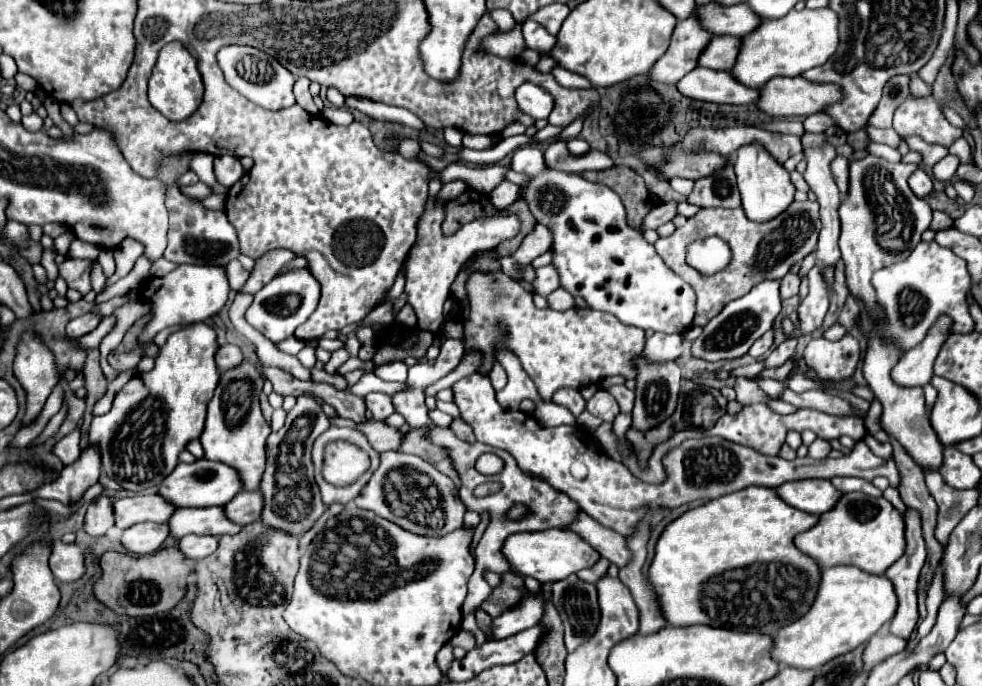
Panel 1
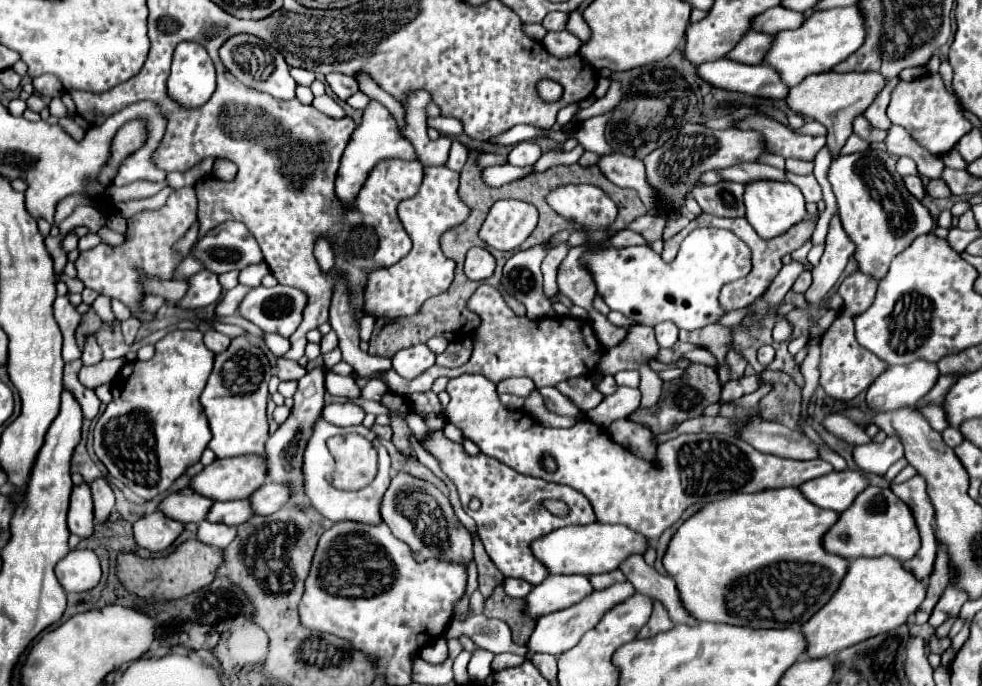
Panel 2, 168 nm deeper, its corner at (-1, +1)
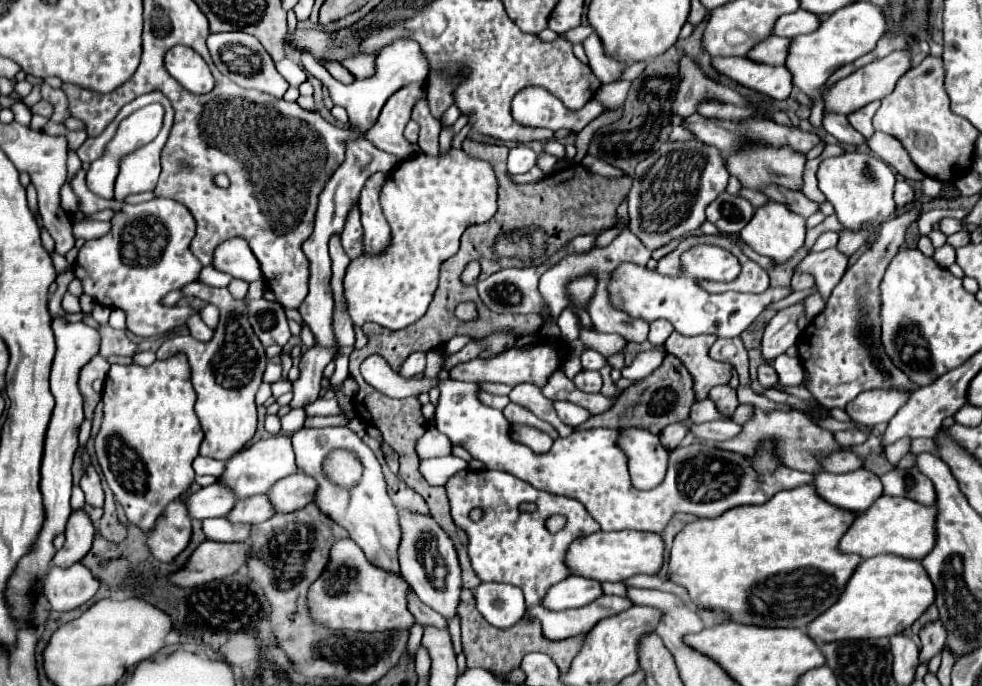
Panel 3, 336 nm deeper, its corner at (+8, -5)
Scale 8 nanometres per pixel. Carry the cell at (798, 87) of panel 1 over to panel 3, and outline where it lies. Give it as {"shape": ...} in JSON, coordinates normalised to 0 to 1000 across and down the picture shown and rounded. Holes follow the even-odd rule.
{"shape":[[[912,73],[908,79],[904,79],[898,87],[892,87],[888,93],[882,93],[880,99],[872,102],[870,108],[862,111],[859,117],[851,120],[845,131],[837,128],[837,140],[839,140],[839,160],[843,163],[853,163],[853,166],[868,166],[870,160],[882,155],[888,146],[898,146],[902,137],[906,137],[912,125],[912,120],[929,99],[929,76],[927,73]]]}

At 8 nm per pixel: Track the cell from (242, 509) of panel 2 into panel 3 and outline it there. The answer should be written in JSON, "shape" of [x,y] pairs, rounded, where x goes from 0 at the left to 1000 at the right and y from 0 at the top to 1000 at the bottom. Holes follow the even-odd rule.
{"shape":[[[261,720],[255,726],[242,729],[242,738],[232,749],[236,761],[251,761],[251,764],[265,764],[271,761],[281,749],[279,735],[275,732],[273,720]]]}

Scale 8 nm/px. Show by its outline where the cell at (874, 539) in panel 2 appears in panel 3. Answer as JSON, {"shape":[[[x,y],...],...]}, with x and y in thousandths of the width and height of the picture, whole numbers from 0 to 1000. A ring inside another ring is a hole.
{"shape":[[[898,723],[886,743],[878,746],[868,770],[857,781],[855,802],[862,808],[876,808],[878,813],[894,810],[894,808],[914,808],[921,813],[939,816],[953,790],[953,735],[941,738],[929,726],[914,723]]]}

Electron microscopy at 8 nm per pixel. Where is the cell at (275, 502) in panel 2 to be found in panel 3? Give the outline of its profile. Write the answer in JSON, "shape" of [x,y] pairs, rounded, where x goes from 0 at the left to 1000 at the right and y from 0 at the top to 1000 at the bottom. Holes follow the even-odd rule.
{"shape":[[[303,688],[283,700],[273,720],[275,726],[279,726],[279,738],[283,738],[283,746],[295,746],[316,735],[320,729],[322,714],[324,703],[320,703],[318,694],[310,694],[308,688]]]}

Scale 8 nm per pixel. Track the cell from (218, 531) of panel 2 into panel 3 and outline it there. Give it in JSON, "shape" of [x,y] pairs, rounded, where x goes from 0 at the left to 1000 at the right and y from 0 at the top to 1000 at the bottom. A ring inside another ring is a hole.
{"shape":[[[212,755],[208,776],[222,790],[248,790],[255,781],[255,764],[238,764],[232,755]]]}

